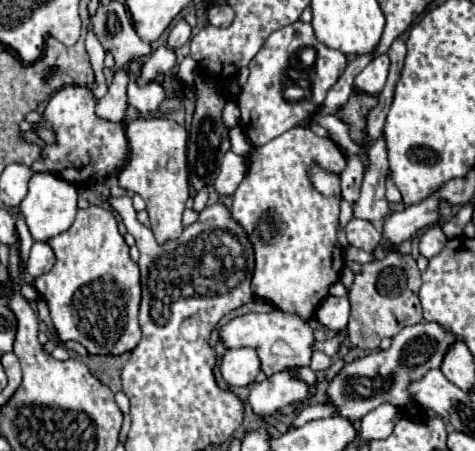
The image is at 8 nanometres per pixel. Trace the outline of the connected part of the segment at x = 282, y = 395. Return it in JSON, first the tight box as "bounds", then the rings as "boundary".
{"bounds":[248,369,310,415],"boundary":[[[284,369],[282,373],[274,373],[268,379],[254,383],[248,401],[254,413],[270,415],[290,403],[300,403],[308,397],[310,385],[298,379],[298,369]]]}

